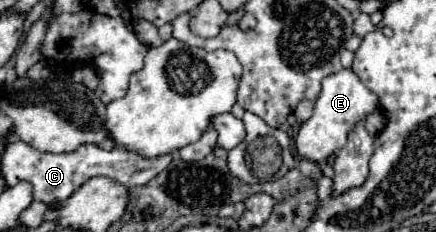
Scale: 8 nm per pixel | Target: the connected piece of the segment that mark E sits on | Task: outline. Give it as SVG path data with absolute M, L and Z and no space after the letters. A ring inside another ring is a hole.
M340 70L322 82L322 90L314 102L314 114L310 120L306 120L296 136L296 152L300 158L312 160L312 162L324 162L328 160L340 146L344 146L348 130L356 126L360 118L366 118L372 110L378 108L378 98L372 94L352 70Z

